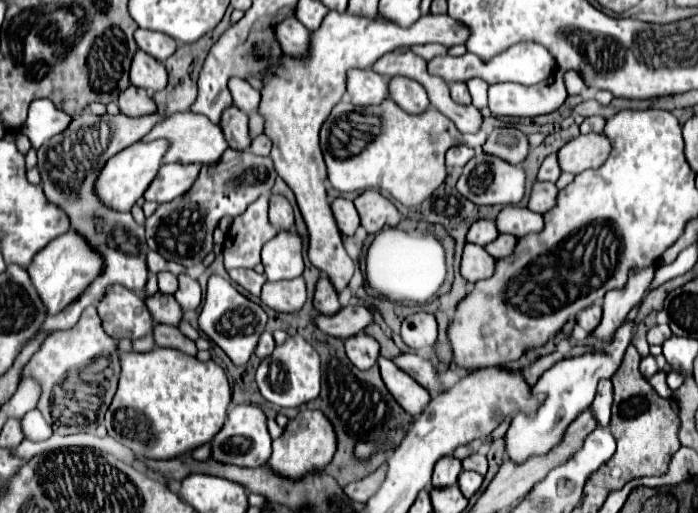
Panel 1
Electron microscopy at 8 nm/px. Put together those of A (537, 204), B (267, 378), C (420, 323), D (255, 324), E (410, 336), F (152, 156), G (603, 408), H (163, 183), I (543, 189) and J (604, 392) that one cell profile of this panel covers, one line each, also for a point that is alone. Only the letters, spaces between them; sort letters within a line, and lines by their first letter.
A I
B
C E
D
F
G J
H

